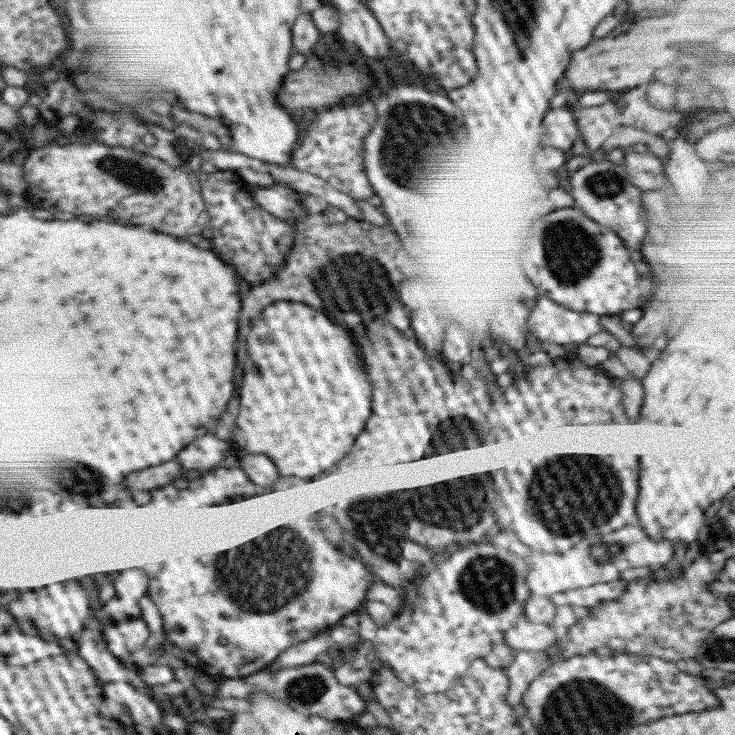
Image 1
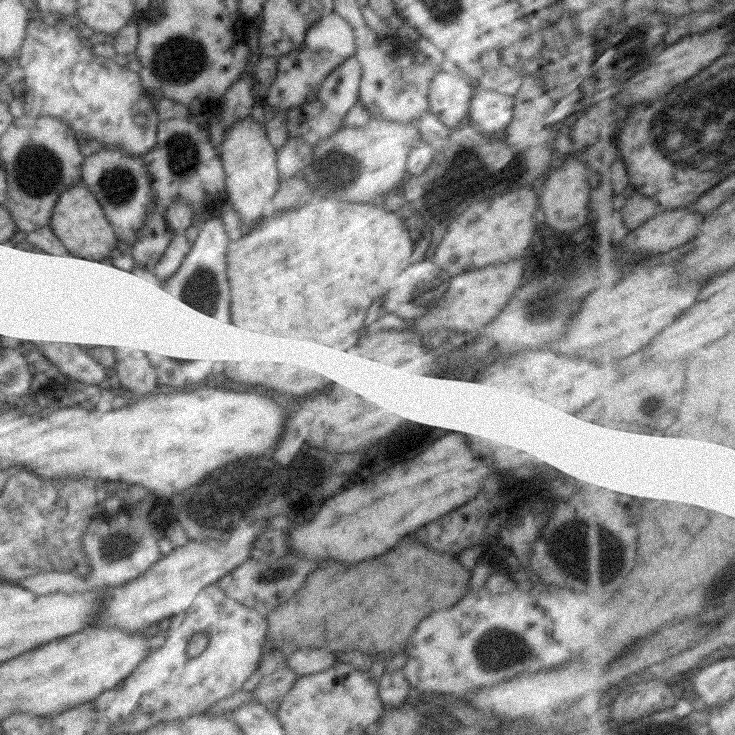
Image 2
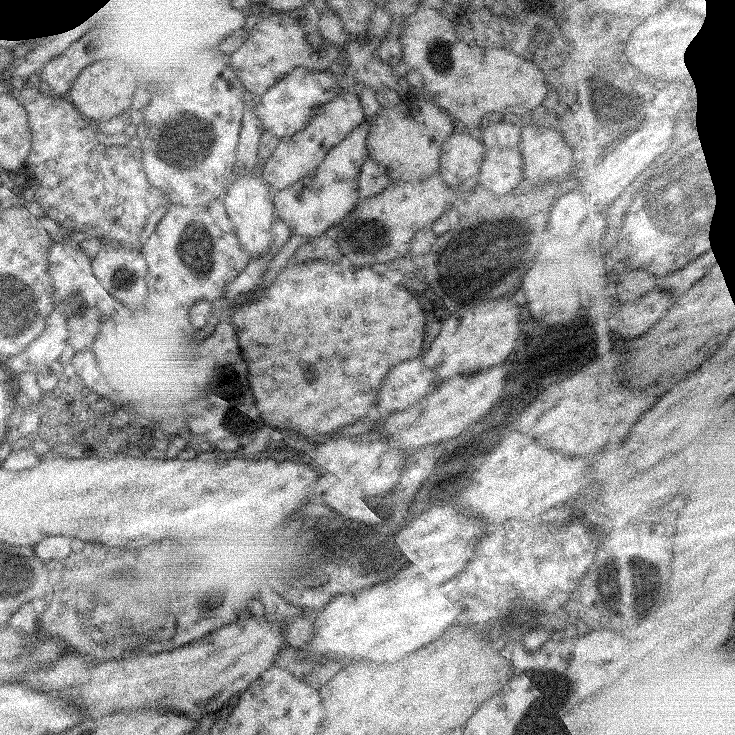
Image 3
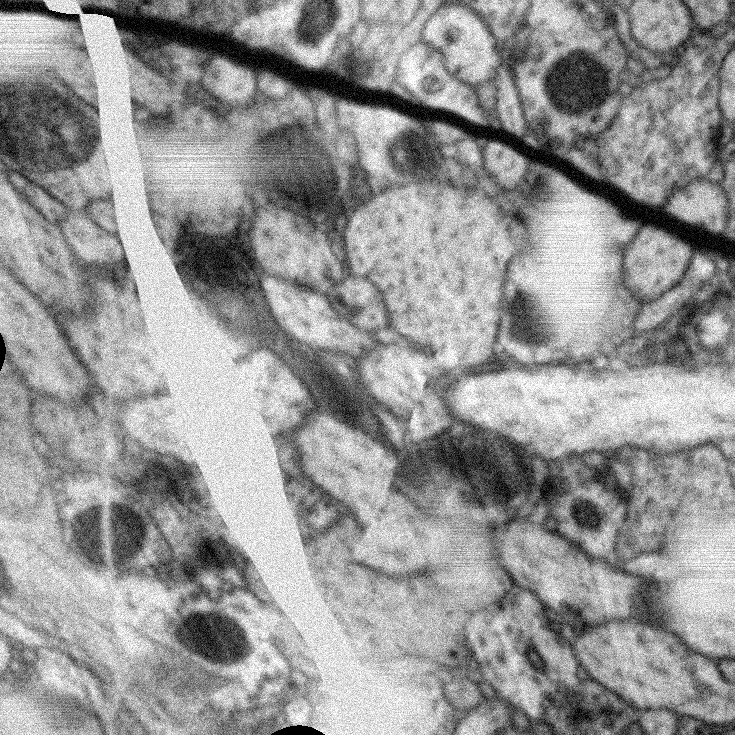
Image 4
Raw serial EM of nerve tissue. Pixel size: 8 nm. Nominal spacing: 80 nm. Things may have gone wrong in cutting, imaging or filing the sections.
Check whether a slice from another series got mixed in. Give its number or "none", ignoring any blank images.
1

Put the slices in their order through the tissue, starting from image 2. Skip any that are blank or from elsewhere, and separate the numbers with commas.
2, 4, 3

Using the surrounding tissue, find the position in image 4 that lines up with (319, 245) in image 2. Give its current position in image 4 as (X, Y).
(426, 228)

